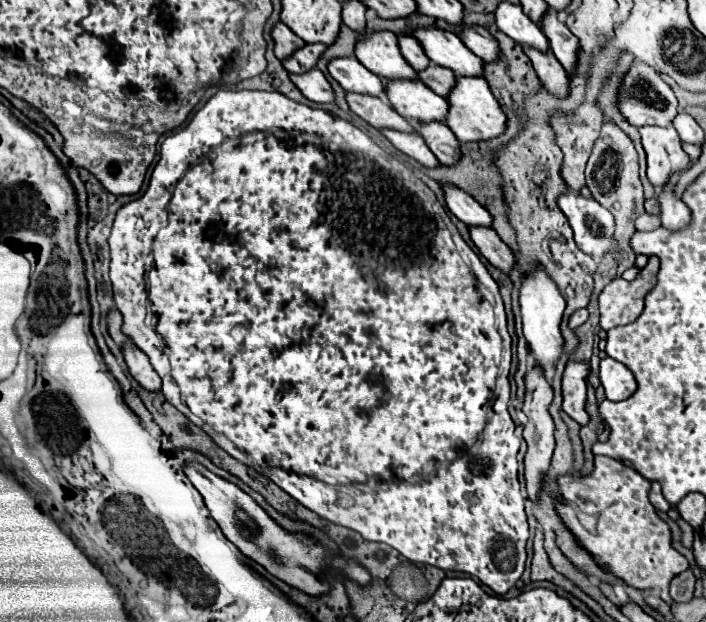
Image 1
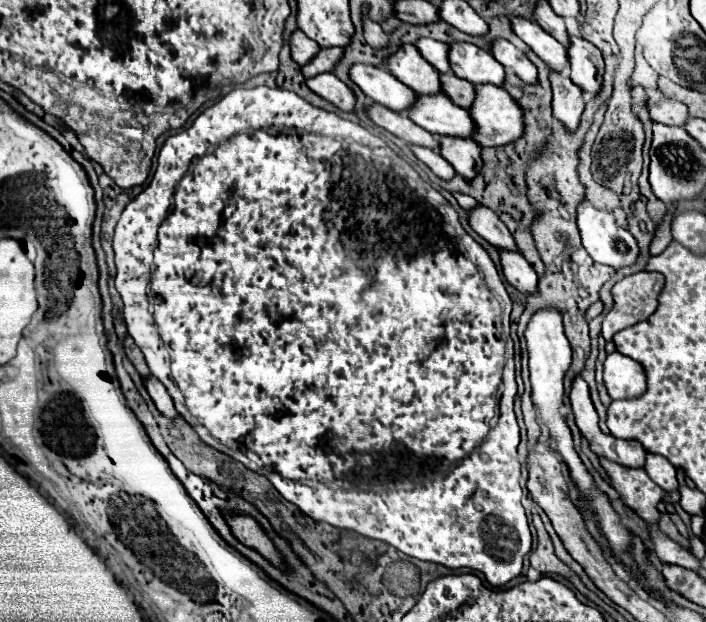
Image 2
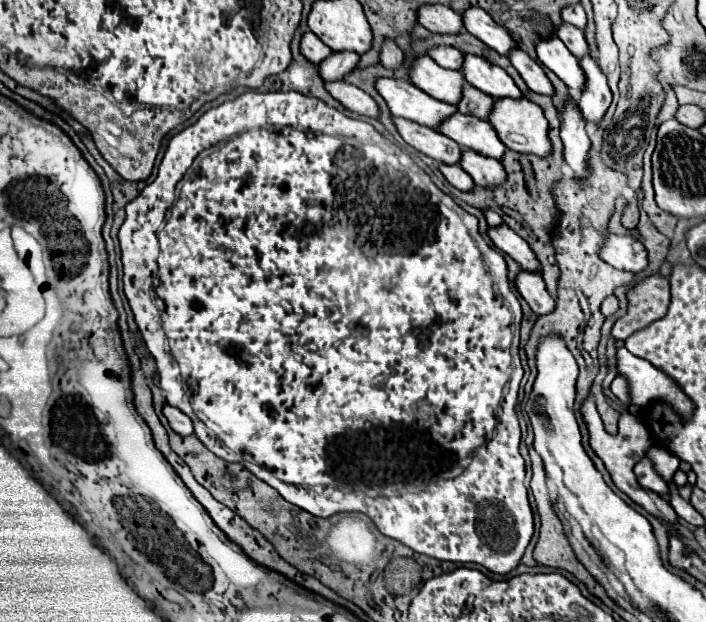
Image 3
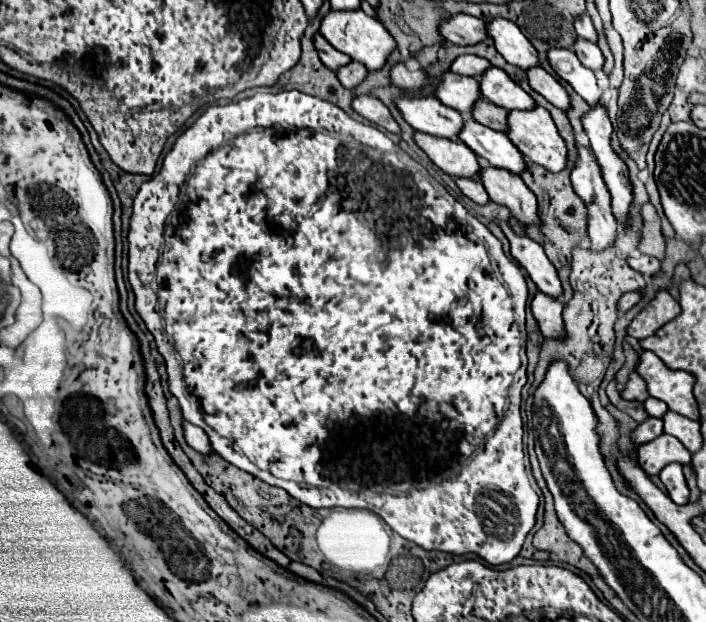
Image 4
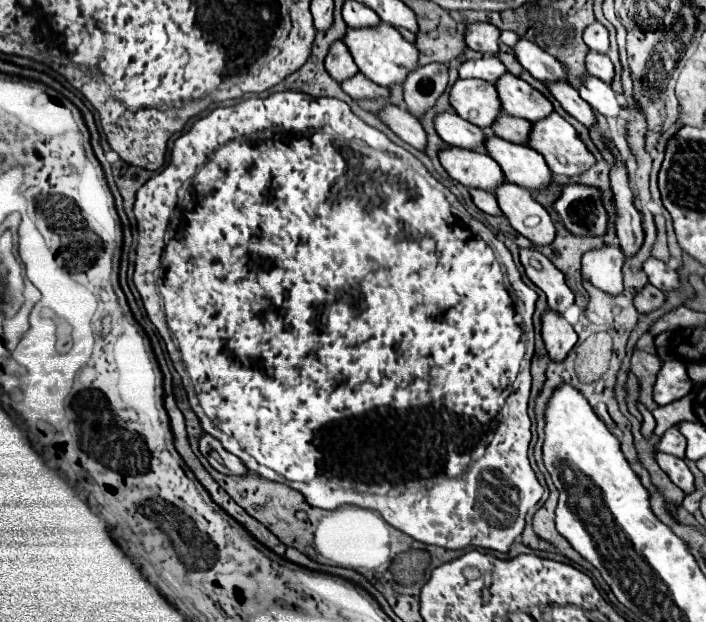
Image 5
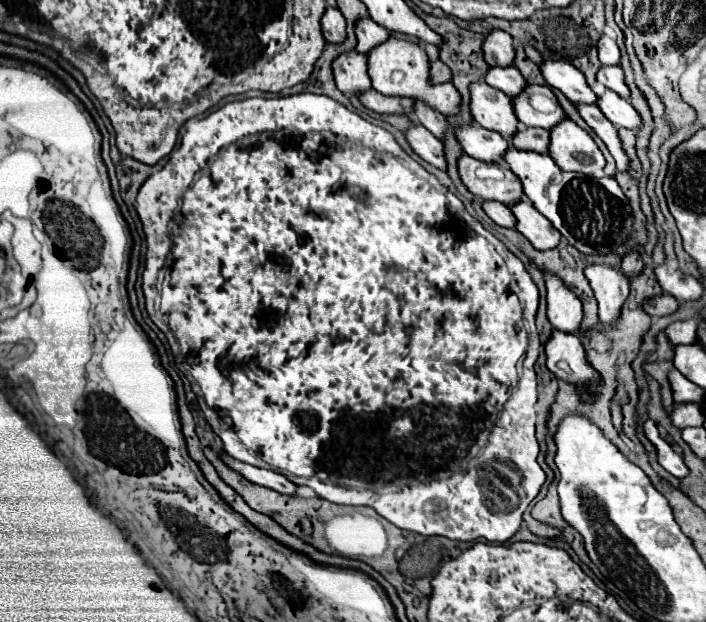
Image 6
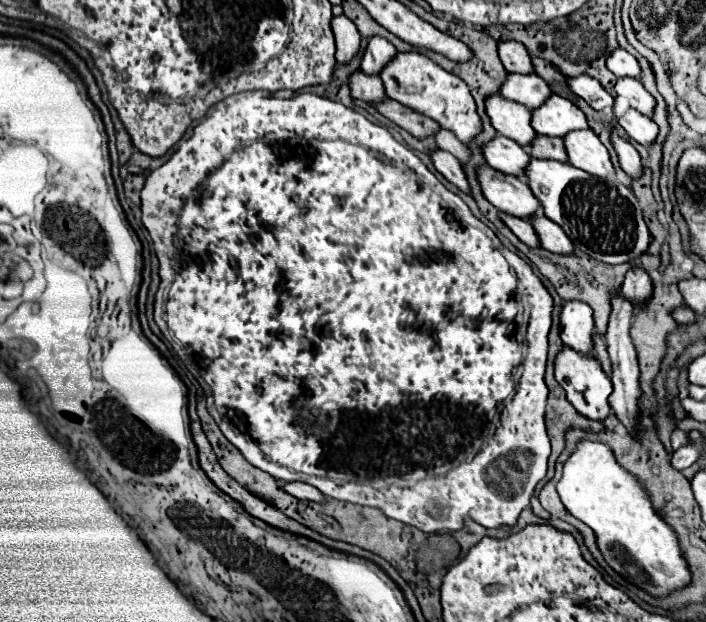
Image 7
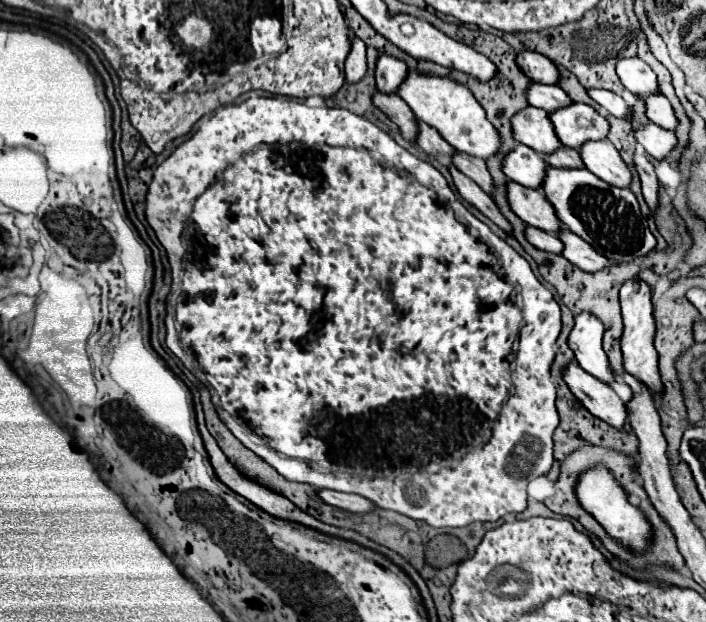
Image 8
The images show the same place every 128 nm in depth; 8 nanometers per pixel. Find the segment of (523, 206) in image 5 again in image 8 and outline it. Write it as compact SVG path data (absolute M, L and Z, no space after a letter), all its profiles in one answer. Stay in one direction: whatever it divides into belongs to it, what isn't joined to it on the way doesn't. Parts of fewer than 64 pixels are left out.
M560 226L556 236L560 236L560 240L564 244L564 250L562 250L564 258L570 260L572 264L580 266L582 270L596 272L596 270L602 270L604 266L610 264L602 254L598 254L590 244L584 244L584 240L580 236L576 236L574 232L570 232L568 228Z

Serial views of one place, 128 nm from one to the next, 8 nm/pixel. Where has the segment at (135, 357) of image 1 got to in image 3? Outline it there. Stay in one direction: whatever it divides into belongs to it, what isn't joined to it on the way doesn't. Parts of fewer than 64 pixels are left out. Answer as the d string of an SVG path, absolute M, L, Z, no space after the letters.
M164 404L162 412L164 412L164 416L166 416L166 420L168 420L168 424L170 424L170 428L172 428L174 432L178 432L180 436L190 436L190 434L194 434L192 420L190 420L184 412L180 412L178 408L174 408L174 406L170 406L170 404Z

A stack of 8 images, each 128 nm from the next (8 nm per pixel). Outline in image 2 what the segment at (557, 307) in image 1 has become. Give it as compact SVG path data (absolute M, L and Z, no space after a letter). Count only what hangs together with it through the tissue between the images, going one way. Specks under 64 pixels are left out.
M542 308L536 310L526 326L524 332L526 344L528 344L528 356L530 356L530 382L532 382L532 400L536 406L536 414L538 414L538 424L544 426L548 430L548 434L554 440L554 450L562 456L570 478L574 480L574 484L580 488L580 492L592 502L598 520L602 524L602 530L608 538L608 542L612 544L612 548L616 550L616 556L622 558L622 562L630 568L636 568L636 564L630 560L628 556L628 544L630 544L630 532L626 530L626 526L622 524L620 516L616 514L616 510L610 506L610 500L606 494L602 494L596 486L592 476L588 474L588 470L584 468L582 460L578 458L574 444L572 444L572 436L570 430L566 426L564 416L560 414L560 406L562 406L562 398L564 398L564 372L568 370L570 362L572 362L572 350L568 344L568 338L564 334L564 326L562 326L562 316L558 308Z

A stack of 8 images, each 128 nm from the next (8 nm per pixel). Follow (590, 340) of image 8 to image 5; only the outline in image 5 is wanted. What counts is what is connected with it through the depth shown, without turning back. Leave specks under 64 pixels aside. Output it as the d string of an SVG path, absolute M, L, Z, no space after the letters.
M520 248L520 262L526 276L546 294L552 310L564 312L570 304L574 304L574 294L566 286L564 274L540 250Z

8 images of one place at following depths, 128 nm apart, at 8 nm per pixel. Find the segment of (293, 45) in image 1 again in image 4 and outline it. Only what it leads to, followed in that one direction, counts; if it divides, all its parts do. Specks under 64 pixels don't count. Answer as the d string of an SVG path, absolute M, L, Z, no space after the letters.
M320 34L314 36L314 44L316 44L316 50L318 50L318 56L320 56L322 64L328 66L330 70L338 70L340 66L350 62L350 56L346 56L342 52L338 52L336 48L332 48Z

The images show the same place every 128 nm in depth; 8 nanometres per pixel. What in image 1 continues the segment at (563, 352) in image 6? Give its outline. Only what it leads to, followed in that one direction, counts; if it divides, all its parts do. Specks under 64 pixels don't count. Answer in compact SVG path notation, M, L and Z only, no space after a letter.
M468 226L470 230L470 238L474 242L474 246L480 250L480 254L496 268L500 268L502 272L508 272L514 266L514 254L512 250L496 236L496 232L492 228L484 228L484 226Z

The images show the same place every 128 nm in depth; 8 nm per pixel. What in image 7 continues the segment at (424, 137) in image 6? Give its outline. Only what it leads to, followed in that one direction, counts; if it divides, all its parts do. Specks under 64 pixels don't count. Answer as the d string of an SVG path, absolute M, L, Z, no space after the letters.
M436 148L436 150L432 150L430 152L430 158L432 158L432 164L434 164L434 168L448 180L448 182L452 182L454 186L458 186L462 192L470 192L468 190L468 182L466 182L466 176L464 176L464 172L462 172L462 166L460 166L460 162L450 154L450 152L444 152L444 150L440 150L440 148Z

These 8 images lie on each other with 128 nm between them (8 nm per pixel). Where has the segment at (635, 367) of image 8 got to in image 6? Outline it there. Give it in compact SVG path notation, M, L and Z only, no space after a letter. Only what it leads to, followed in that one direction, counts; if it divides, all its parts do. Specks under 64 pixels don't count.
M626 250L626 254L622 256L622 270L628 274L628 276L634 276L634 274L640 274L644 266L644 260L640 256L638 250Z

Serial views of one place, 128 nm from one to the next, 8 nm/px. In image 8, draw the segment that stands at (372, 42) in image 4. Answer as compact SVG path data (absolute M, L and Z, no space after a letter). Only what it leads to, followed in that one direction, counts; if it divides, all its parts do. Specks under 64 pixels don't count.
M408 70L408 76L398 86L396 94L410 106L410 110L418 120L436 128L442 134L442 138L456 150L484 160L498 152L500 136L496 128L486 120L484 108L478 104L478 100L464 84L456 84L454 80L444 76L432 76L418 70Z

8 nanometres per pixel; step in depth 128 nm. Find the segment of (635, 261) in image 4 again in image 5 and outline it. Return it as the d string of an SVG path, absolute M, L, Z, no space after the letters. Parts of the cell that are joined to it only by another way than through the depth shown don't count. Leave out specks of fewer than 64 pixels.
M648 258L642 264L642 270L646 272L646 276L648 276L648 280L650 280L652 286L656 286L660 290L678 288L678 274L666 262L656 260L656 258Z

